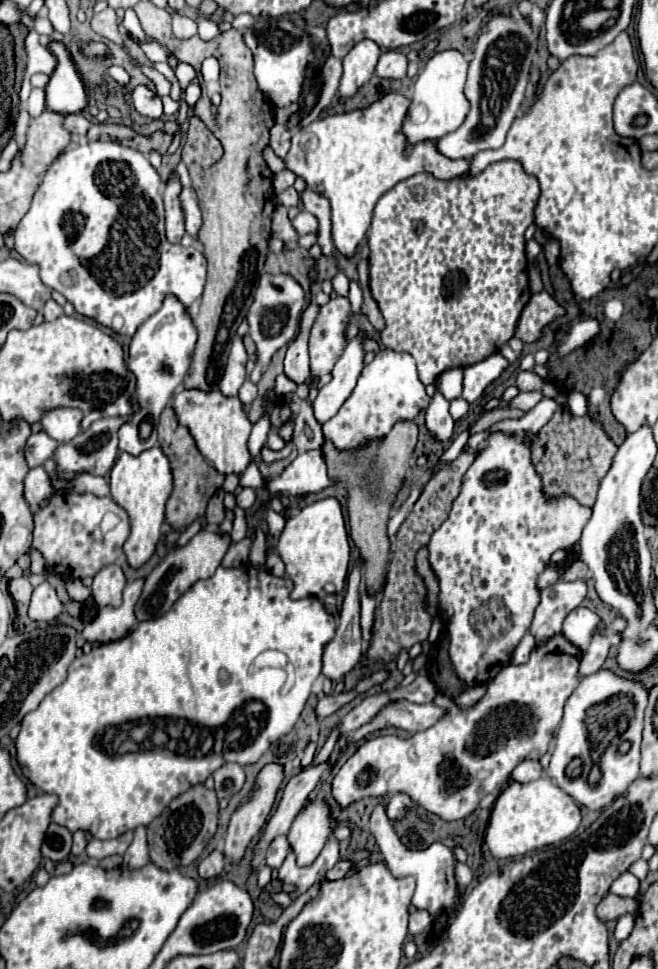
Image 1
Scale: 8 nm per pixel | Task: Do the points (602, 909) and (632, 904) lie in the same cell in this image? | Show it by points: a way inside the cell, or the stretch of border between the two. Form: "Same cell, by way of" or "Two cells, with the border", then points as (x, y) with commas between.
Same cell, by way of (617, 906)

